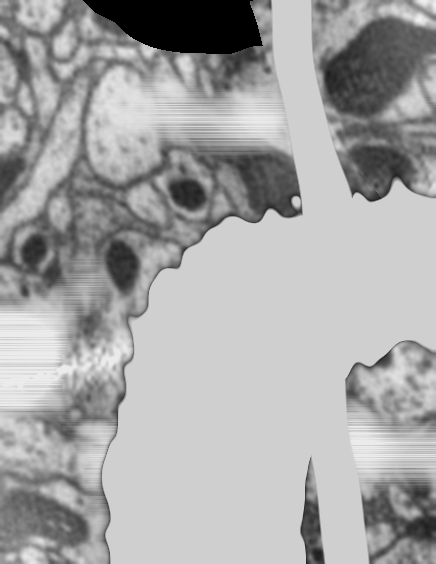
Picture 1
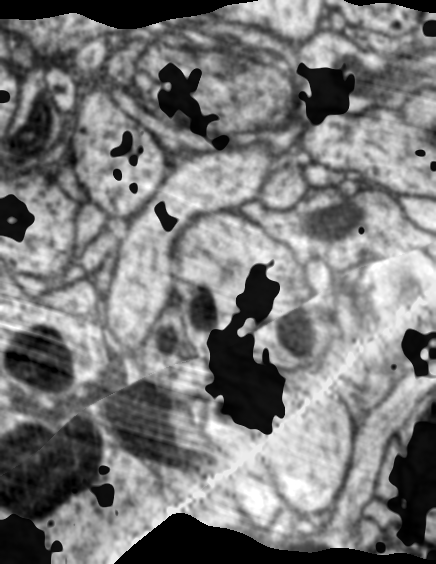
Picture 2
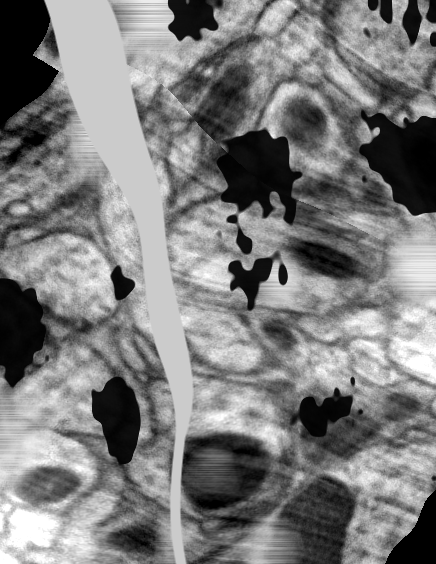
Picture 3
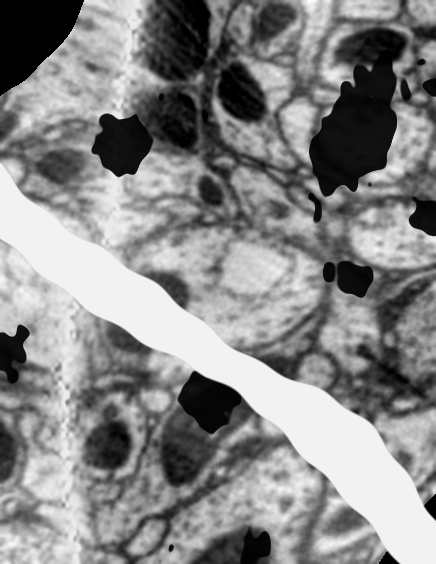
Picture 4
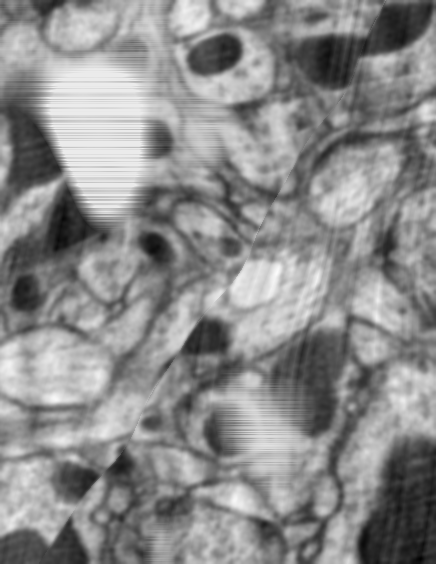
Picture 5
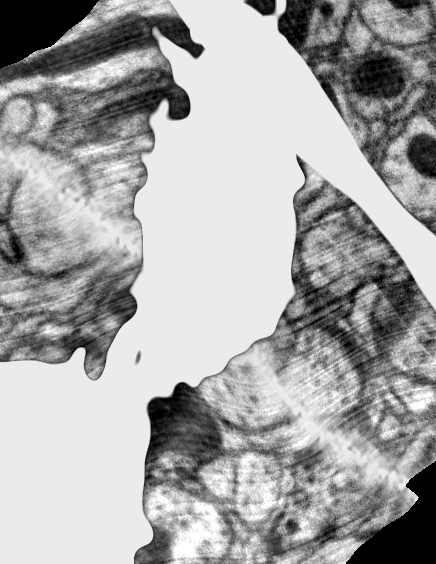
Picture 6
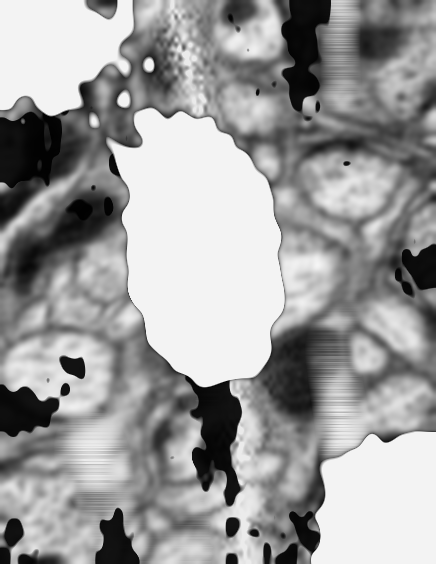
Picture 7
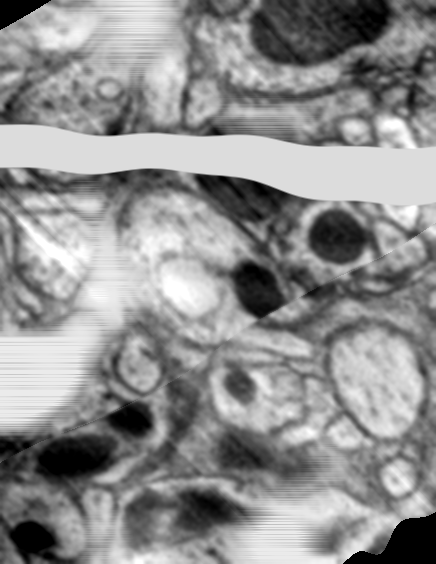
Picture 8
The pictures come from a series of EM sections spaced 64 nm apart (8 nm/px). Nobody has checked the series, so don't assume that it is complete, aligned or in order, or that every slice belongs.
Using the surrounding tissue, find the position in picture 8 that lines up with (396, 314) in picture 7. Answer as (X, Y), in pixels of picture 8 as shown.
(156, 99)

